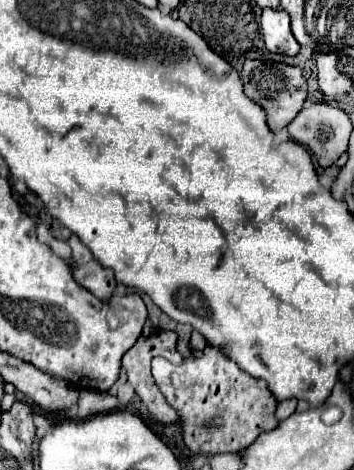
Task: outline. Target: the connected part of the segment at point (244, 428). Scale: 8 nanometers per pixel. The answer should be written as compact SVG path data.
M207 345L203 357L185 357L181 365L173 365L167 359L157 357L153 359L153 377L167 403L179 413L185 447L193 453L239 453L263 431L279 427L275 417L277 399L269 391L267 383L241 371L219 347Z

